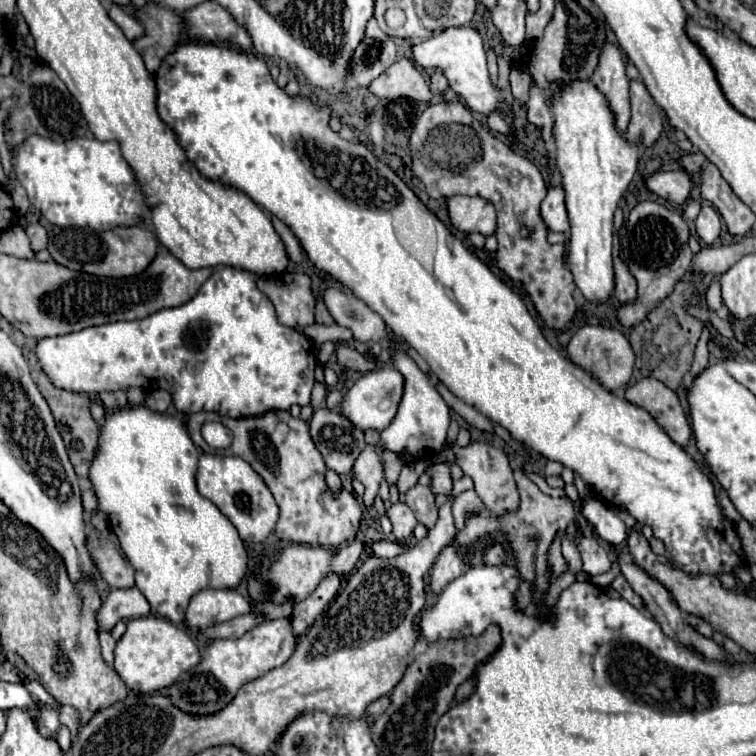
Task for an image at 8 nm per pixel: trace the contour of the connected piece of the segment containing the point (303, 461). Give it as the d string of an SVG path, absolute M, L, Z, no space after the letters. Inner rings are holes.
M268 411L260 417L248 419L222 419L218 413L194 413L188 417L188 431L192 441L212 455L232 455L242 457L252 465L252 469L264 479L266 487L274 495L280 517L276 523L276 537L288 543L306 543L306 545L332 545L354 539L360 531L362 521L362 503L354 497L352 491L340 489L332 493L324 481L324 461L320 451L310 439L308 423L290 417L288 411ZM208 421L218 421L234 433L234 441L228 449L212 449L202 437L202 425Z

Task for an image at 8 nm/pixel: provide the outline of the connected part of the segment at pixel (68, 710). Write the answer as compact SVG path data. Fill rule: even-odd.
M62 705L60 707L60 721L72 731L72 735L76 735L76 729L78 729L78 713L76 713L74 707Z

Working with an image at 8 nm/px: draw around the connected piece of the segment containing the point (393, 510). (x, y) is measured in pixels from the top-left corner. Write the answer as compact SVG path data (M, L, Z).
M398 501L398 503L394 503L390 509L388 509L388 517L390 517L390 521L392 521L392 533L394 533L394 537L396 537L396 541L406 541L410 535L412 535L412 531L414 531L414 527L416 527L416 515L412 513L412 509L406 505L406 503L402 503L402 501Z

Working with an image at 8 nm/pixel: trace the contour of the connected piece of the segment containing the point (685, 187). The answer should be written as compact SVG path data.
M688 171L654 173L652 177L646 179L648 189L652 189L658 197L676 205L684 205L684 201L688 201L694 185L696 183Z

